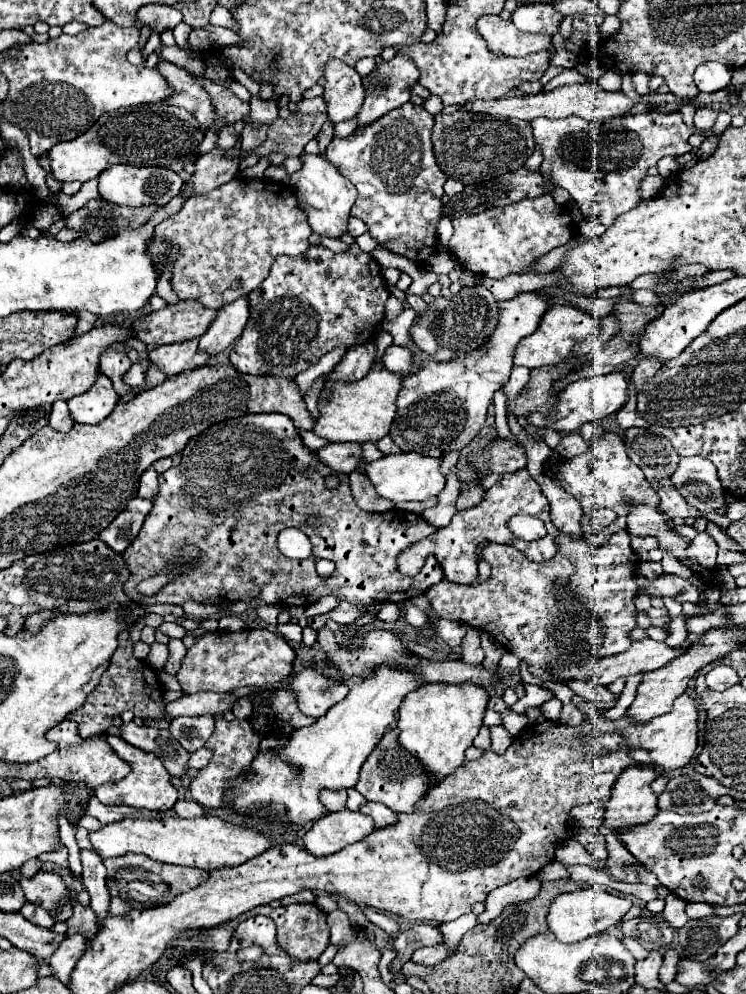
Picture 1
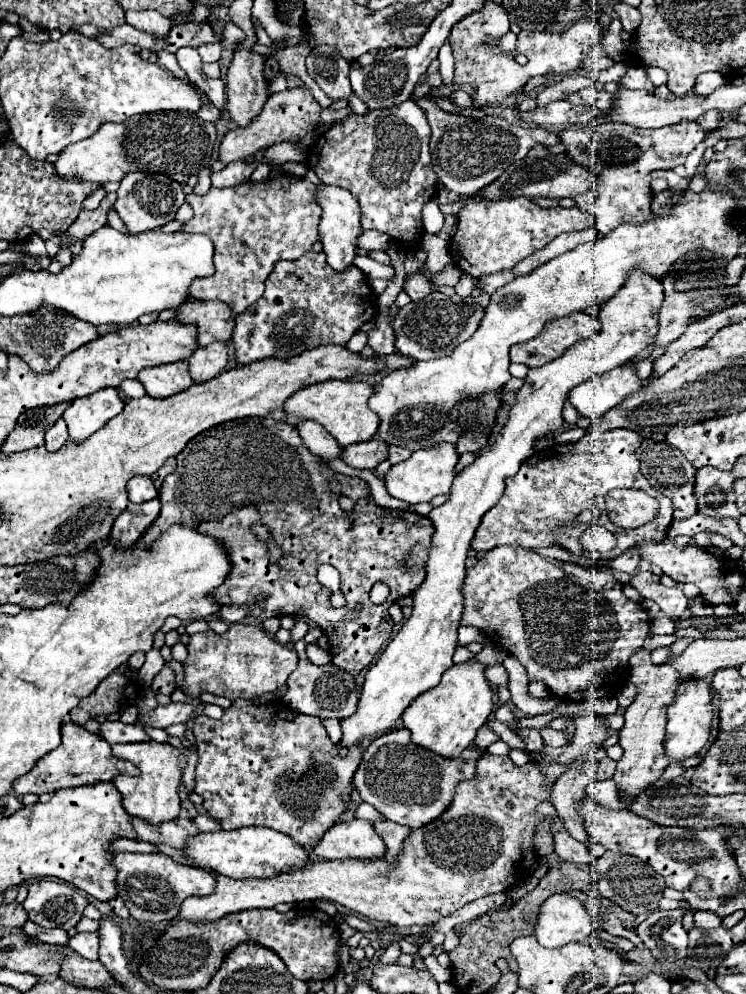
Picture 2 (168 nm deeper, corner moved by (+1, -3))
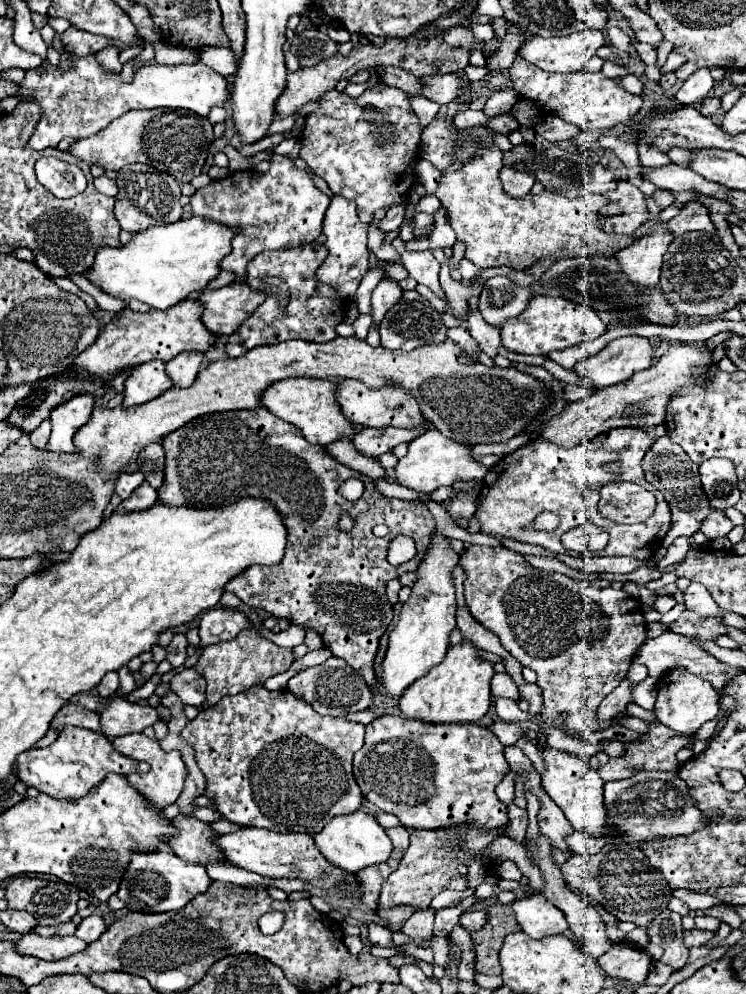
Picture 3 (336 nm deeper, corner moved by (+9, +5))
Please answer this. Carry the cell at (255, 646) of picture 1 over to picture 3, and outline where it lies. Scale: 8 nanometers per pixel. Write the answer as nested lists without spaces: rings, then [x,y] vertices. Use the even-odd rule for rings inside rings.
[[[250,628],[250,630],[240,632],[234,640],[204,648],[204,652],[202,652],[202,656],[194,668],[198,672],[202,672],[202,676],[206,678],[205,702],[209,706],[214,706],[224,696],[240,694],[252,686],[256,686],[256,684],[266,682],[268,678],[272,678],[276,674],[286,672],[294,660],[296,658],[294,658],[292,648],[280,648],[274,642],[262,638],[254,628]]]

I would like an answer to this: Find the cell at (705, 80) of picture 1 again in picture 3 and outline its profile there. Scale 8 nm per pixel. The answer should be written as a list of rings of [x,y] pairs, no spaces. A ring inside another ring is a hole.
[[[700,68],[698,72],[694,72],[684,84],[682,88],[676,92],[676,100],[684,106],[690,106],[690,104],[696,104],[700,100],[704,100],[712,88],[714,80],[708,72],[708,68]]]

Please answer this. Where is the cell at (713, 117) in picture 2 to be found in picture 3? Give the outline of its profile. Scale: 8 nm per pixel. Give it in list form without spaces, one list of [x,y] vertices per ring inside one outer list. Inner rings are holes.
[[[708,96],[700,102],[700,114],[704,114],[704,116],[712,116],[718,110],[720,110],[720,98],[716,98],[716,96]]]

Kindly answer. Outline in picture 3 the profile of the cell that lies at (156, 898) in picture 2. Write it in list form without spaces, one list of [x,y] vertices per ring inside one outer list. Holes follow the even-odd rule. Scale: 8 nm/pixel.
[[[156,850],[150,854],[134,854],[132,862],[126,868],[126,874],[120,882],[118,898],[126,902],[130,912],[168,912],[184,908],[194,896],[206,892],[212,880],[206,874],[206,868],[200,864],[190,864],[180,860],[176,854],[166,850]]]

